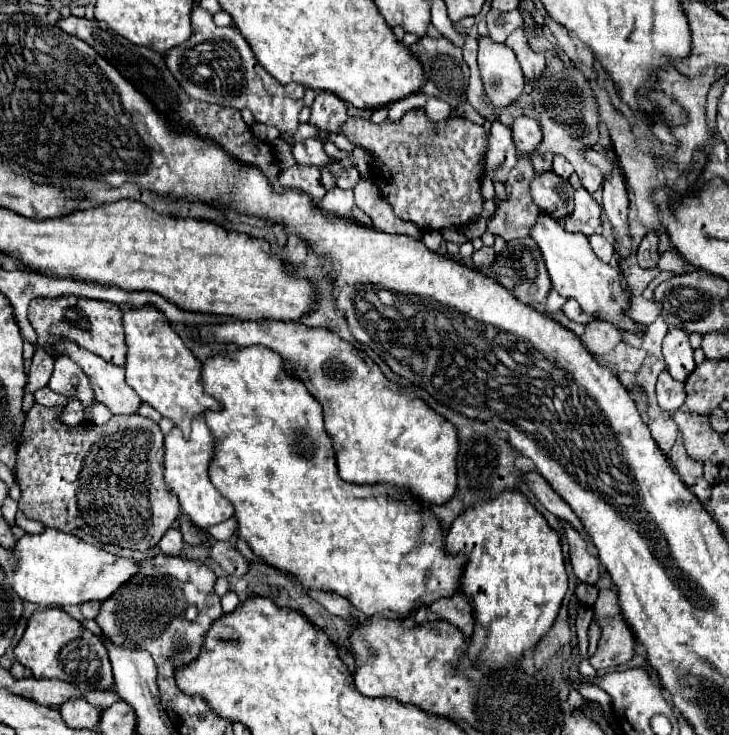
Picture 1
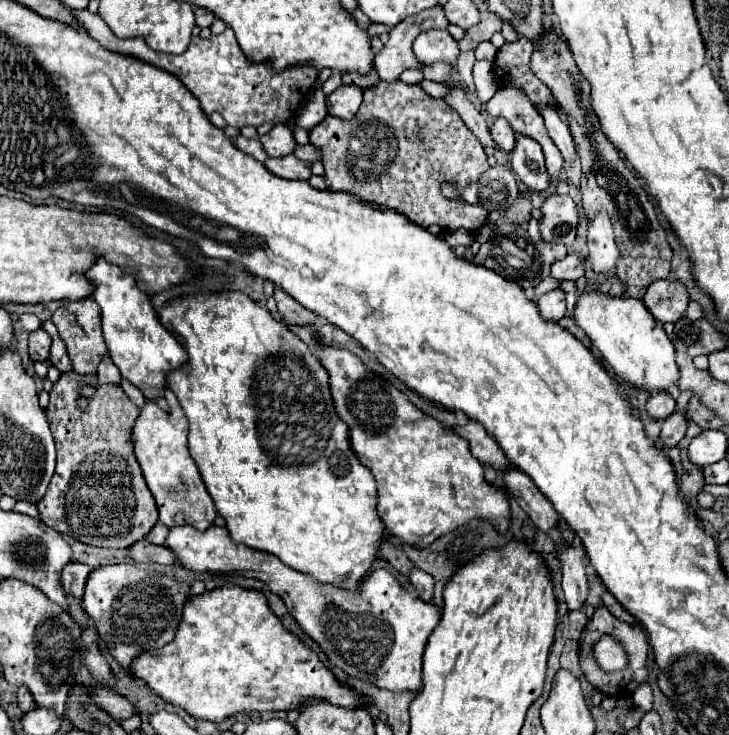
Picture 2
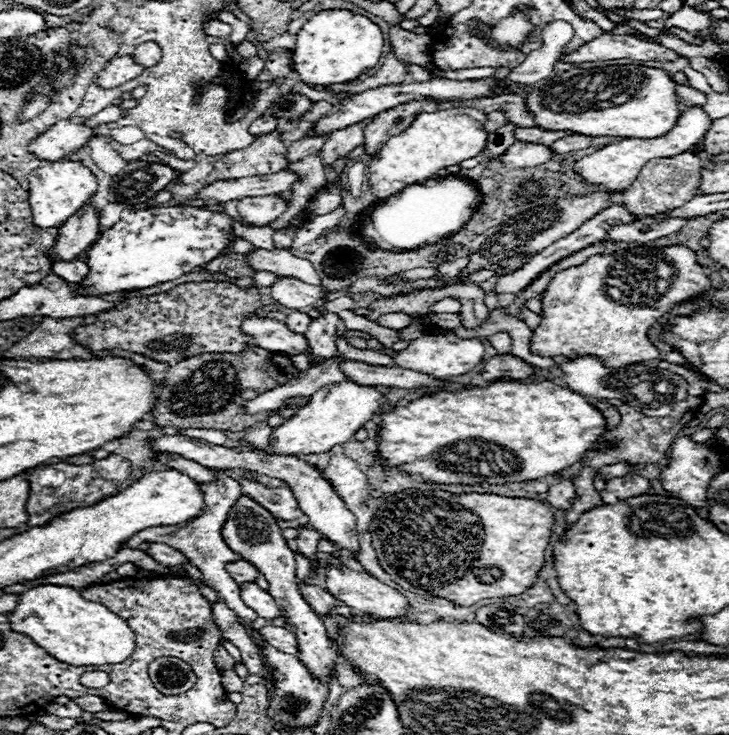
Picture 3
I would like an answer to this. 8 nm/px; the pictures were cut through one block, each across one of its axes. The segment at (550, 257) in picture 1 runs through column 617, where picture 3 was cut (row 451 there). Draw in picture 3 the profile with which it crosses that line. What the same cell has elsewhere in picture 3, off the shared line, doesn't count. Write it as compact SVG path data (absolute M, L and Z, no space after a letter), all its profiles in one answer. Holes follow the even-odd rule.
M340 382L334 386L326 386L318 390L308 404L304 404L296 416L288 418L278 428L272 428L270 448L272 456L284 454L324 454L332 446L348 442L356 430L360 430L372 414L380 410L382 394L372 386L358 386L354 382Z

